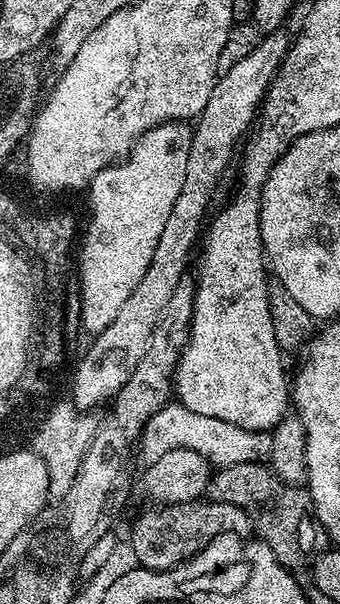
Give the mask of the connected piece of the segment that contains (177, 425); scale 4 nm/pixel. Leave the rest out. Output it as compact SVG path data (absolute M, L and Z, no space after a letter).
M179 404L164 406L144 425L144 433L140 435L138 450L144 453L145 463L166 456L174 448L186 448L198 452L213 467L230 464L246 464L247 462L267 463L272 457L272 435L266 430L247 430L234 424L226 424L226 420L214 420L214 416L202 416L198 412L190 412L190 408Z

